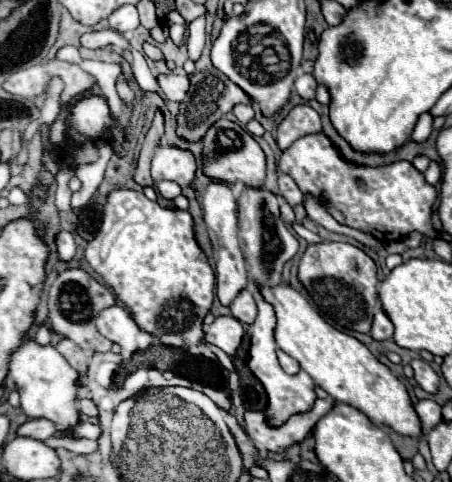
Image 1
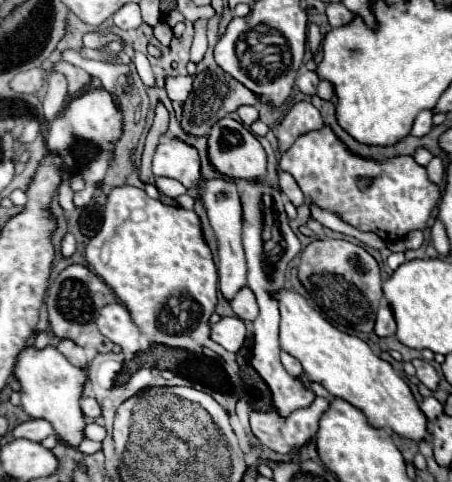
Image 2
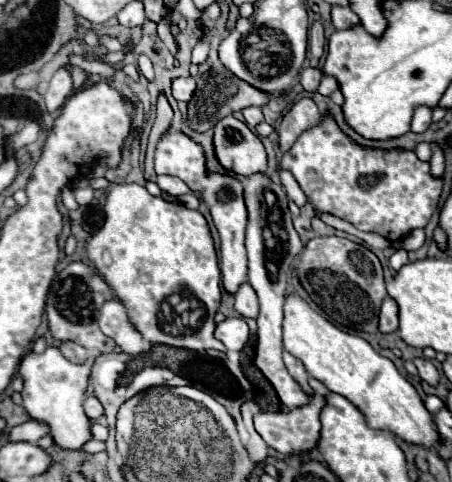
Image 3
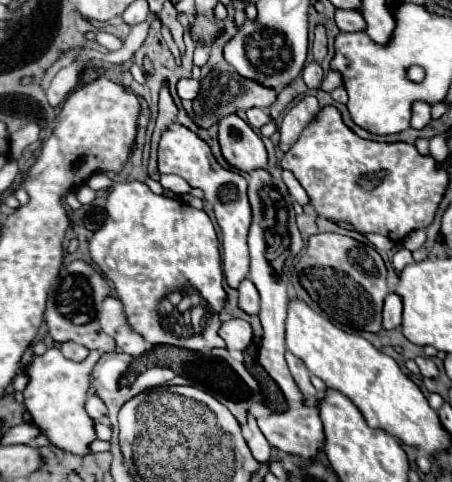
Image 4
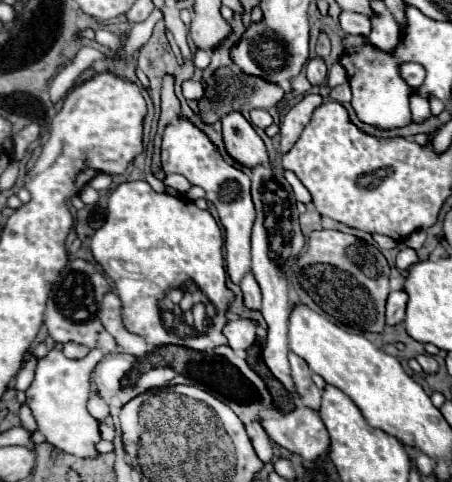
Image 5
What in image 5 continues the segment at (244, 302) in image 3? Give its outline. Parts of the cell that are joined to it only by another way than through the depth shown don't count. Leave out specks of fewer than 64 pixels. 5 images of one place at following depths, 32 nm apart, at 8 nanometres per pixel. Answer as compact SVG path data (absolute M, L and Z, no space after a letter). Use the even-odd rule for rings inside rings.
M248 272L242 282L240 282L240 290L242 290L242 300L244 300L244 306L250 308L250 310L258 310L260 308L260 302L262 302L262 296L260 296L260 288L252 276L252 272Z

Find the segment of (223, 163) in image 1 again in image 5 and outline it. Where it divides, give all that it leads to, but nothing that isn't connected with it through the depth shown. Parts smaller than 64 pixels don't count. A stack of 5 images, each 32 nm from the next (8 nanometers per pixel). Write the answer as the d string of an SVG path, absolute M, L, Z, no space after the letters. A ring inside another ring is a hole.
M230 112L222 118L222 140L226 154L244 168L268 162L262 138L240 112Z

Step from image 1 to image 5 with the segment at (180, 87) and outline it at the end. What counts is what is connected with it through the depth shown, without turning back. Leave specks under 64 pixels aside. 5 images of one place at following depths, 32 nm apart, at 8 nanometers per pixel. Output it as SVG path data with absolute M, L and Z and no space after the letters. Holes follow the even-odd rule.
M186 80L182 82L182 94L186 100L198 100L204 94L204 88L198 80Z

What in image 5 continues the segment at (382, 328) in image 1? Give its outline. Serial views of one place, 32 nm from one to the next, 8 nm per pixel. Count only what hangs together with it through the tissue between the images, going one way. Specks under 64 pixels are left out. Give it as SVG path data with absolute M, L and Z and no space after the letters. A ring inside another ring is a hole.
M394 290L390 292L388 300L386 300L386 326L396 326L404 320L404 312L406 312L406 294L402 290Z

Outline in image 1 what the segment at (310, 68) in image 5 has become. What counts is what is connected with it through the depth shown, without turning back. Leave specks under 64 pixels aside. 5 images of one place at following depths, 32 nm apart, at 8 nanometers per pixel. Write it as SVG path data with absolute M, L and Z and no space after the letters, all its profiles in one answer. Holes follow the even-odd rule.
M300 74L296 78L296 82L294 82L294 92L302 100L310 102L314 98L314 94L316 94L316 80L314 80L314 76L312 74Z

